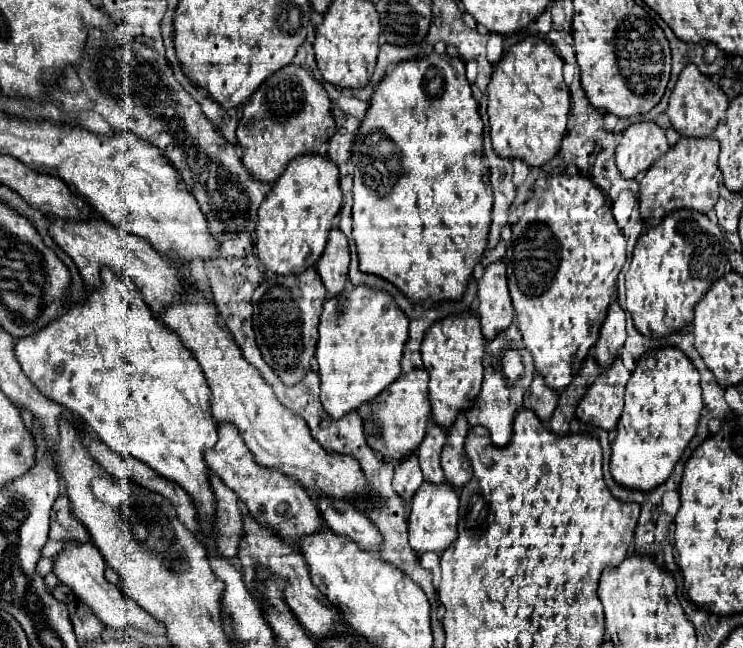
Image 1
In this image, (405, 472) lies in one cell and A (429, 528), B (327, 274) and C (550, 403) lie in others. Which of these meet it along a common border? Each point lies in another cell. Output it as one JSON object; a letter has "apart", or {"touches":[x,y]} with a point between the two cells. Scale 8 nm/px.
{"A":{"touches":[416,491]},"B":"apart","C":"apart"}

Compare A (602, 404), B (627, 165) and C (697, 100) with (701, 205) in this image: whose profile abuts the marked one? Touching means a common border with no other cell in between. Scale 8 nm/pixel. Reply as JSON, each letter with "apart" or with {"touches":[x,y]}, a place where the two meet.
{"A":"apart","B":{"touches":[657,158]},"C":{"touches":[696,136]}}

